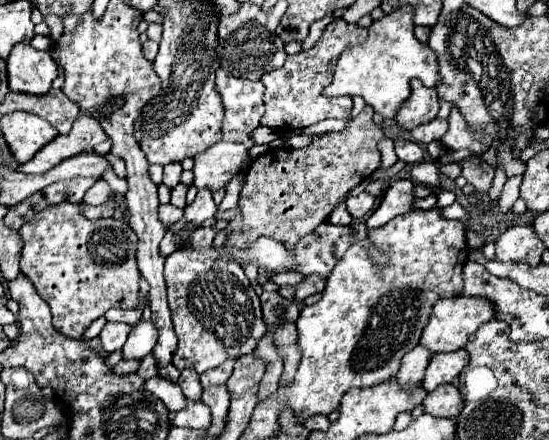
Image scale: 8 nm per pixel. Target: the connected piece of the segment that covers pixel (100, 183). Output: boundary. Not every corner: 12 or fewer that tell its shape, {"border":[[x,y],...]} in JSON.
{"border":[[103,178],[85,192],[81,202],[99,206],[109,200],[125,208],[129,222],[125,196],[111,190]]}

